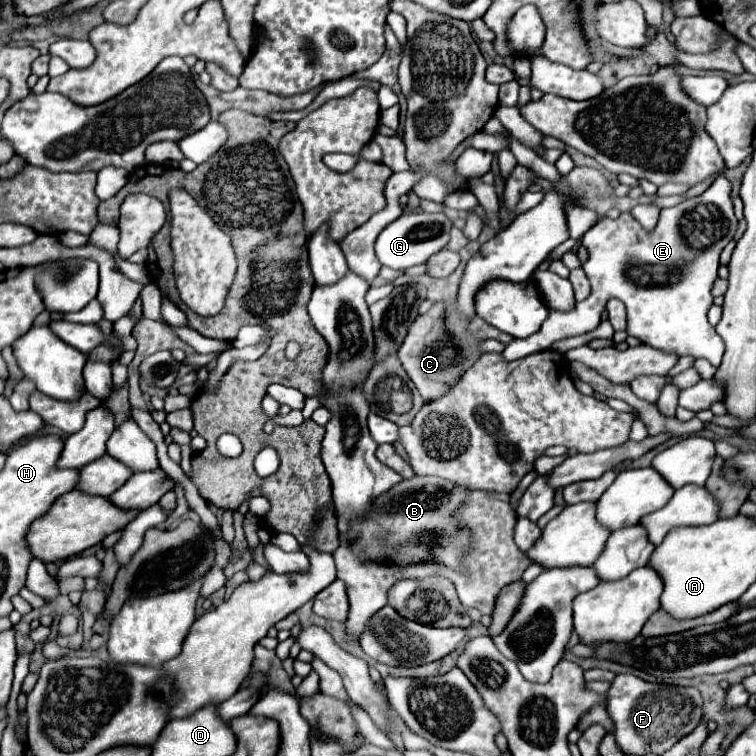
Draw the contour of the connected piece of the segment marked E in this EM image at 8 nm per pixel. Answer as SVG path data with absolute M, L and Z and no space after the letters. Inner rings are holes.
M720 175L702 195L662 209L652 231L646 231L630 213L620 213L614 221L602 217L582 237L582 245L590 255L582 269L590 279L592 293L576 303L572 311L550 309L548 319L534 337L512 339L504 349L506 361L546 351L556 341L592 331L601 322L608 299L616 297L628 311L628 335L676 357L702 357L718 367L724 355L724 341L708 323L706 313L714 301L710 291L718 277L718 257L734 239L738 227L730 189L730 181Z

